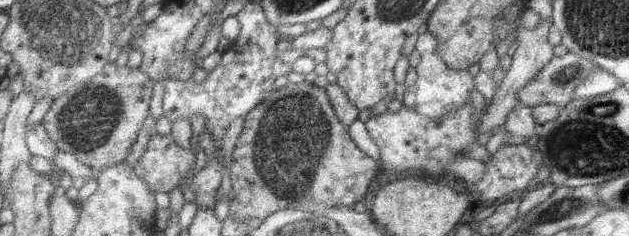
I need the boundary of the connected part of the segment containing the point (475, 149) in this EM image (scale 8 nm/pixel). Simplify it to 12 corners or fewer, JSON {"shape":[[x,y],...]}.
{"shape":[[551,18],[516,31],[517,47],[496,89],[474,146],[465,154],[485,164],[483,144],[516,106],[516,94],[554,56]]}

